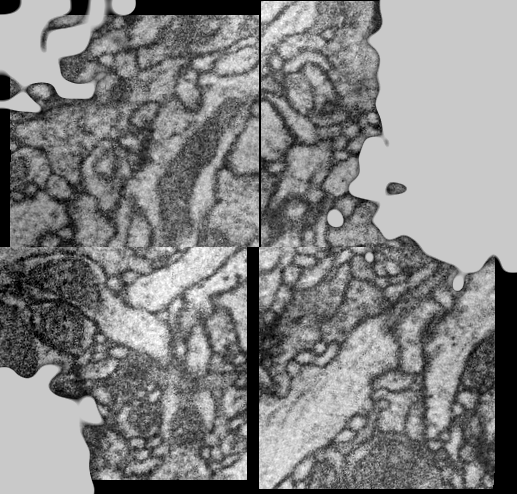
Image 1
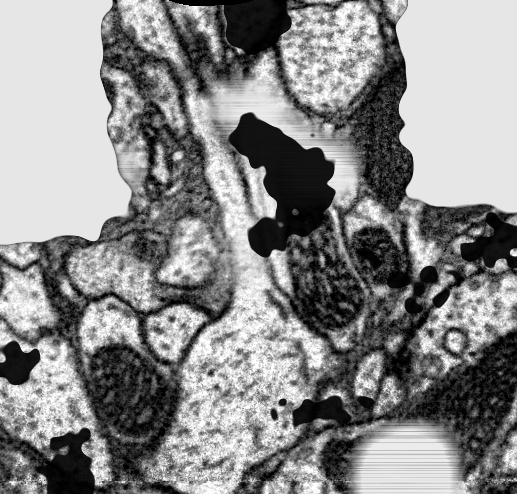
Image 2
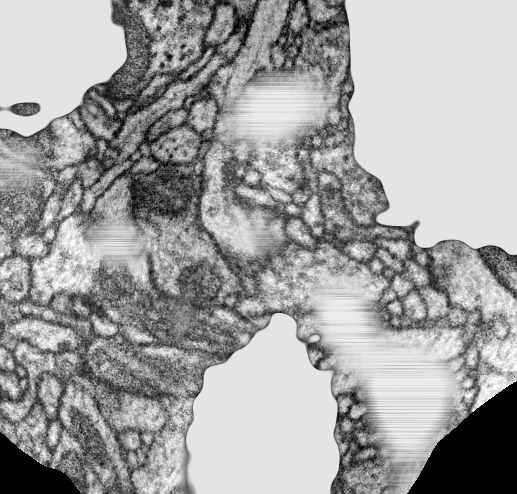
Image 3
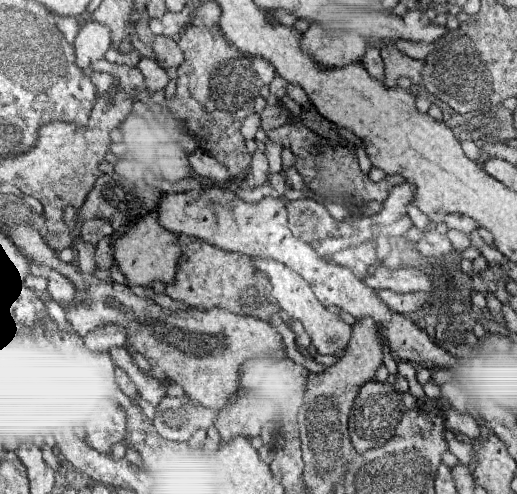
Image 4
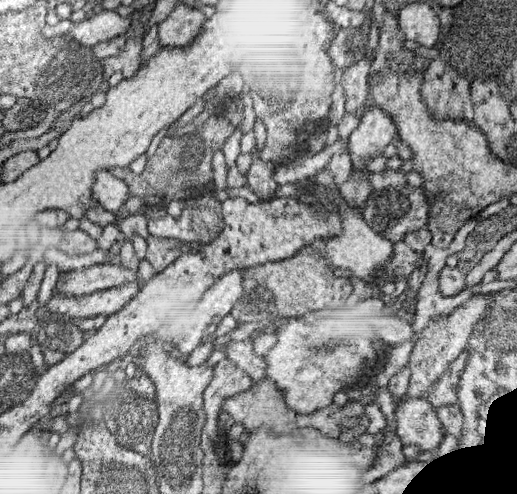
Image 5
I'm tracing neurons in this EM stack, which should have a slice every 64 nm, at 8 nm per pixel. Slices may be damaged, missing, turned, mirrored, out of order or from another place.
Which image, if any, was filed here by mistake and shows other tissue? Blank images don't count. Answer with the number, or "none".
2

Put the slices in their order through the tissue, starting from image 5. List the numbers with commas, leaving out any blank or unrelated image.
5, 4, 1, 3

